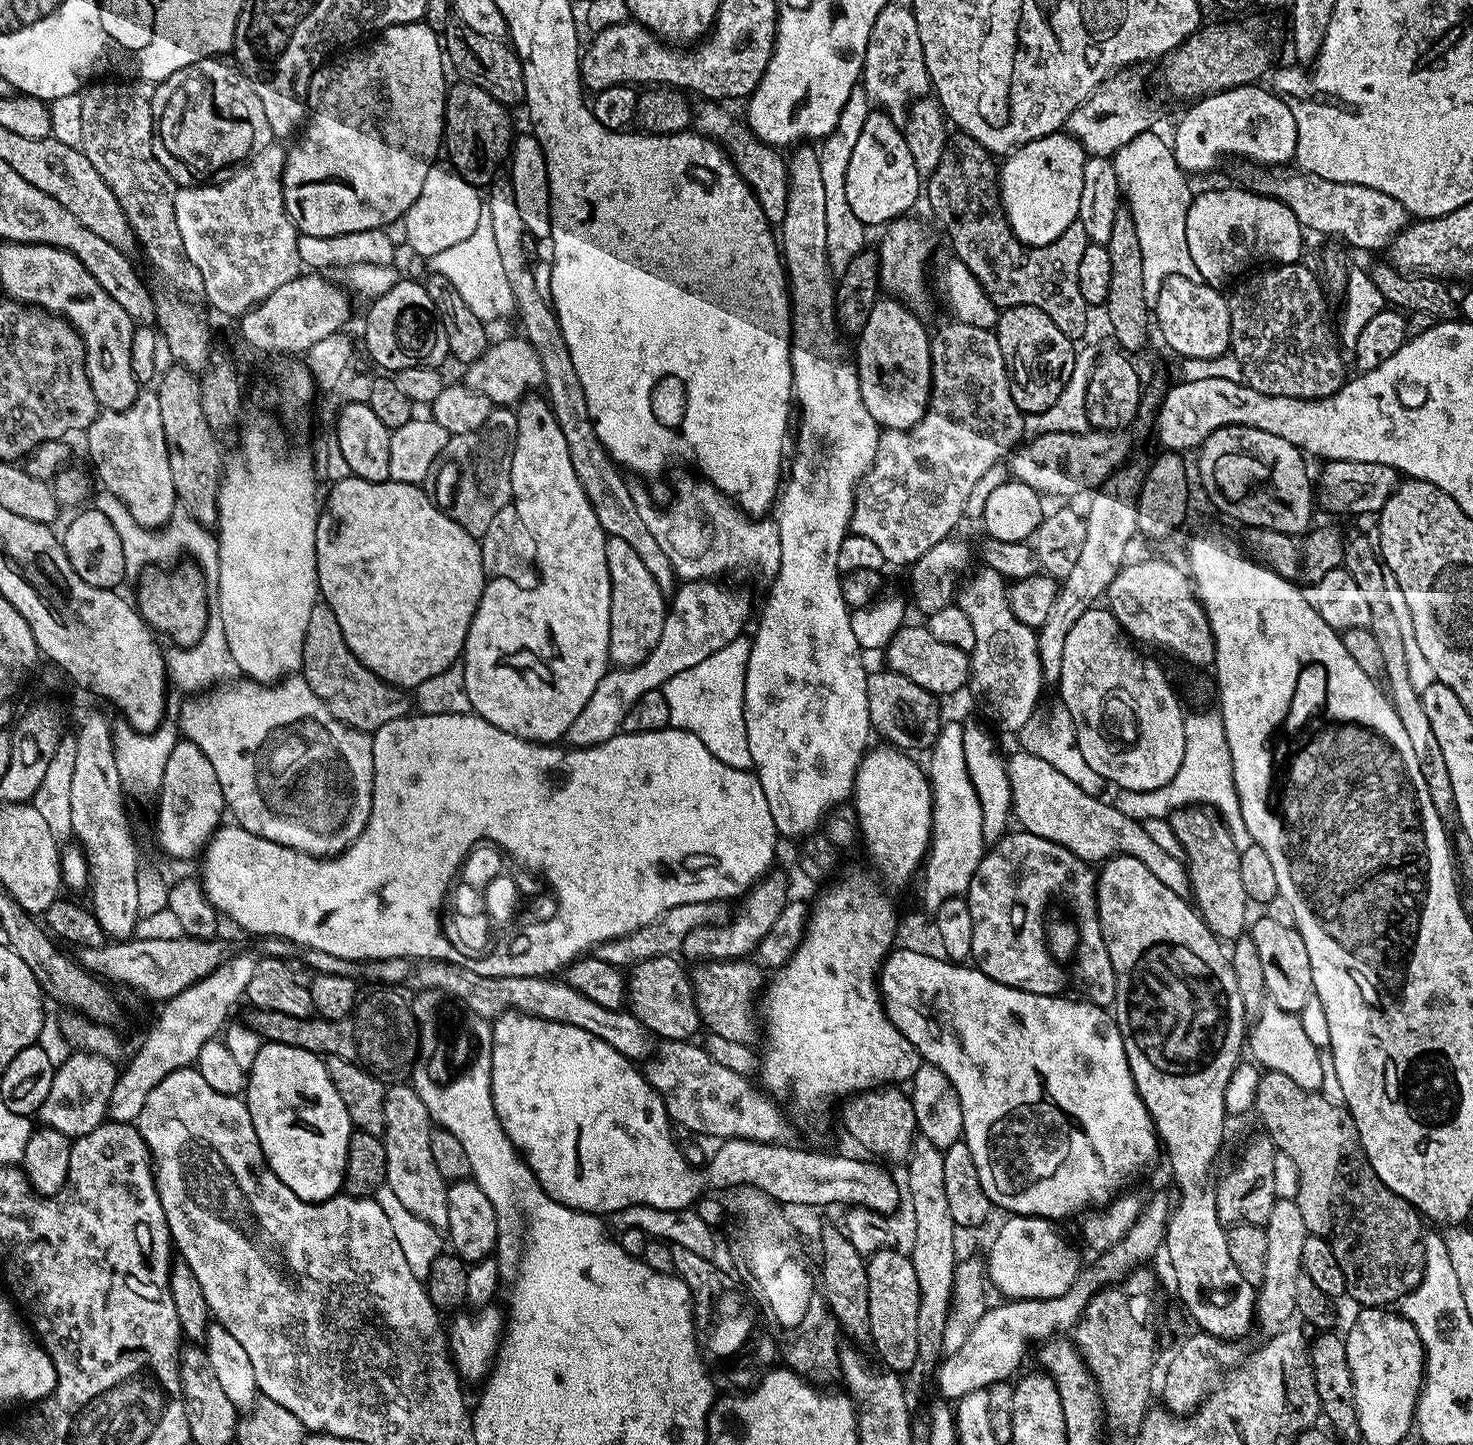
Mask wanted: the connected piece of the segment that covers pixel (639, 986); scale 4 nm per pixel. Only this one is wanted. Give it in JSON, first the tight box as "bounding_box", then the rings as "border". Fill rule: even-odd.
{"bounding_box":[627,955,702,1041],"border":[[[675,955],[646,958],[646,962],[631,965],[627,973],[628,998],[627,1011],[631,1012],[653,1037],[660,1040],[691,1041],[702,1025],[698,1006],[692,989],[689,969]]]}

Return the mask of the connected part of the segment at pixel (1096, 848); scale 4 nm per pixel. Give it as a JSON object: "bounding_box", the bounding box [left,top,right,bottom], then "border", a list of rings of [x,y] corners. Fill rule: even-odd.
{"bounding_box":[1007,749,1192,897],"border":[[[1024,749],[1016,750],[1012,756],[1009,755],[1007,774],[1010,778],[1011,794],[1013,801],[1013,817],[1023,831],[1037,834],[1037,836],[1046,838],[1050,842],[1058,842],[1058,846],[1066,846],[1080,860],[1085,862],[1103,862],[1112,859],[1113,856],[1129,856],[1138,858],[1166,886],[1169,890],[1174,890],[1174,894],[1187,897],[1192,891],[1192,883],[1188,881],[1188,870],[1184,860],[1174,858],[1171,854],[1166,854],[1165,850],[1157,845],[1150,838],[1144,829],[1143,823],[1134,818],[1128,818],[1118,810],[1115,803],[1104,801],[1100,796],[1091,796],[1081,787],[1076,786],[1074,782],[1066,778],[1061,771],[1054,769],[1050,763],[1045,762],[1042,758],[1030,754]]]}

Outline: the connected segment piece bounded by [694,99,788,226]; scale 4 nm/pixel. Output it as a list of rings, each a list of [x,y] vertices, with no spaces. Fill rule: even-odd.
[[[701,99],[694,108],[694,128],[701,136],[715,140],[728,153],[738,174],[750,186],[752,194],[758,198],[762,206],[762,214],[766,214],[769,225],[778,226],[786,218],[786,198],[788,197],[788,166],[785,157],[779,156],[773,145],[764,143],[744,124],[739,124],[724,109],[723,103],[715,100]]]

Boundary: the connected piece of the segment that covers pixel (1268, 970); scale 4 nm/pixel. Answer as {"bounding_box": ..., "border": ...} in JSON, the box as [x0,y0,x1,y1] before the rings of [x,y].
{"bounding_box":[1250,914,1313,1014],"border":[[[1267,914],[1261,915],[1261,920],[1255,920],[1251,921],[1250,935],[1262,962],[1267,999],[1275,1007],[1299,1014],[1313,994],[1310,954],[1306,954],[1306,942],[1302,942],[1302,934],[1295,927],[1282,926]]]}

